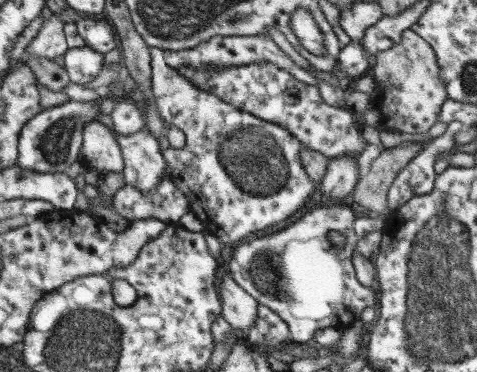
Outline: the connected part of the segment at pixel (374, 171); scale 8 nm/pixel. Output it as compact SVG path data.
M420 142L398 146L384 150L376 160L370 162L366 176L358 180L354 186L354 192L348 196L354 204L370 210L372 214L384 214L388 216L388 204L386 194L392 184L392 180L398 176L398 172L420 152Z

